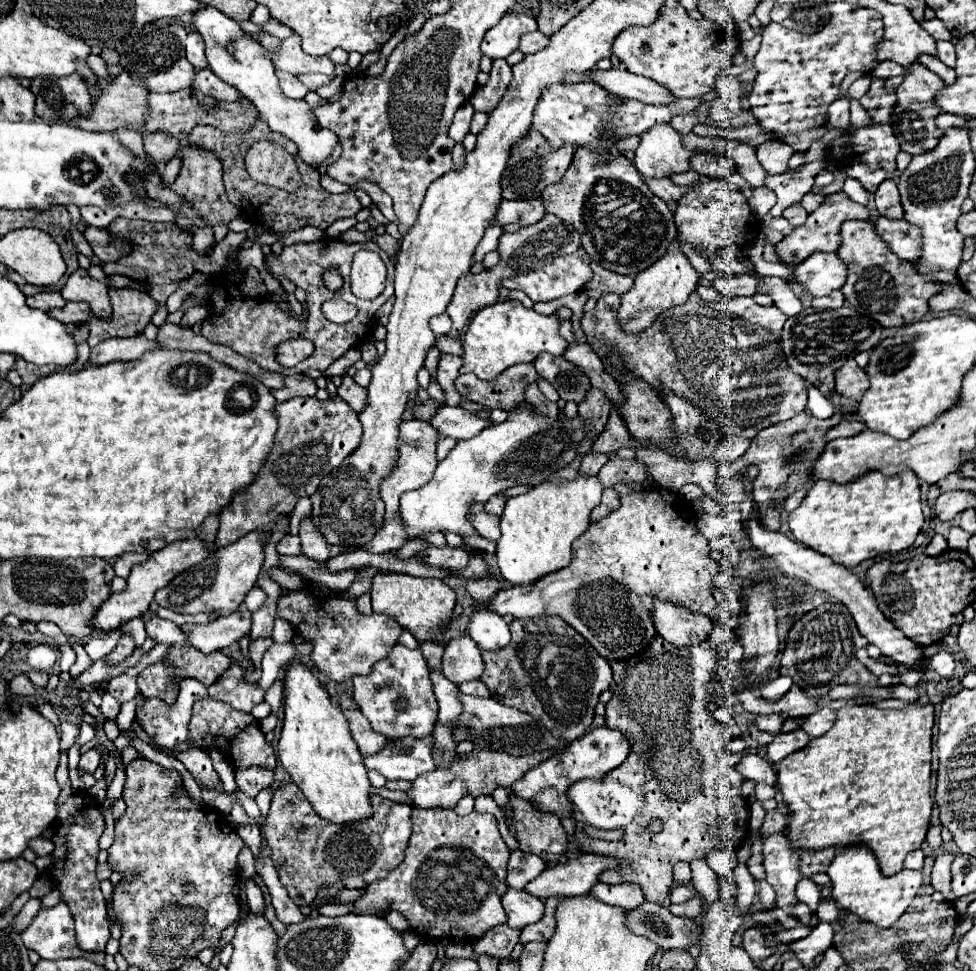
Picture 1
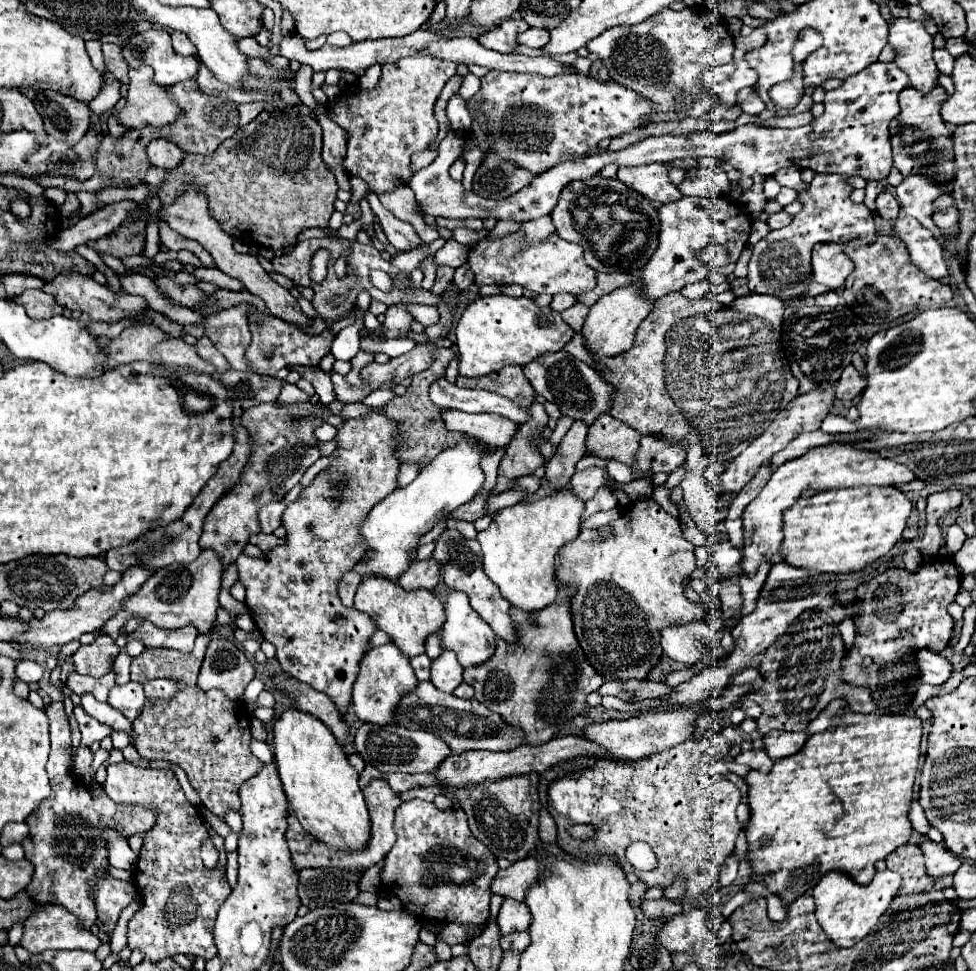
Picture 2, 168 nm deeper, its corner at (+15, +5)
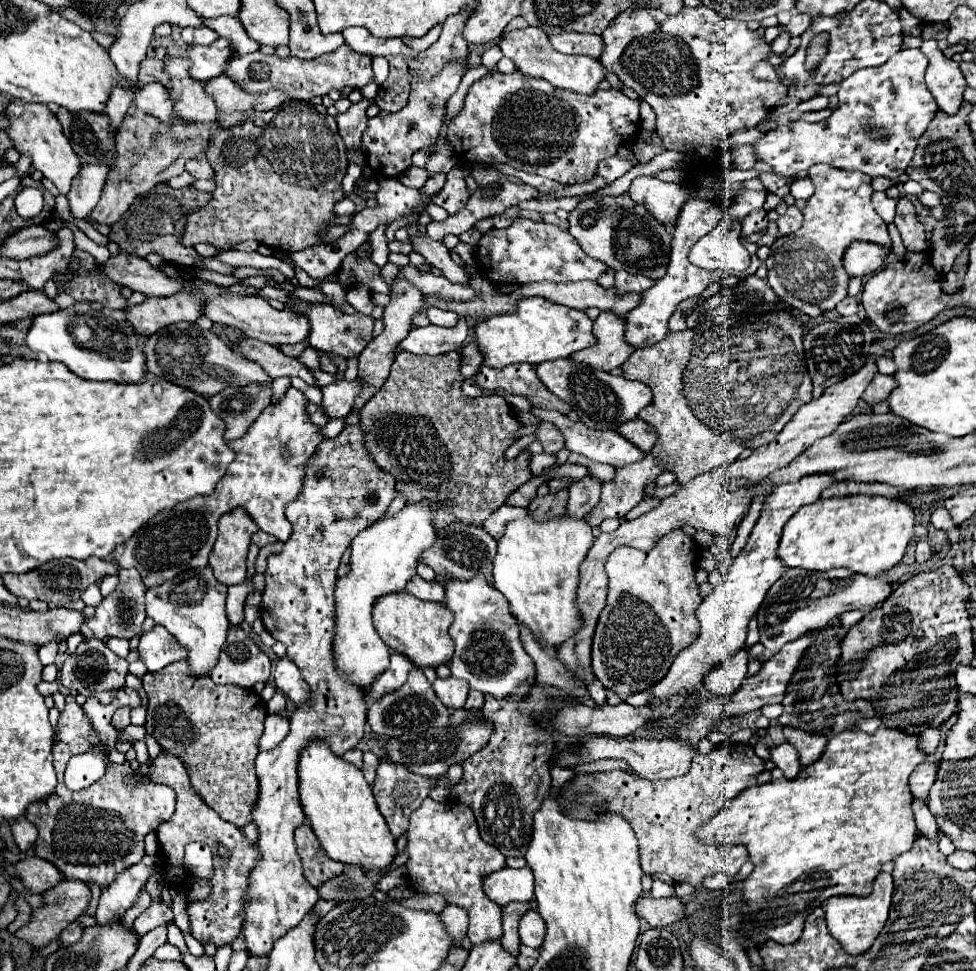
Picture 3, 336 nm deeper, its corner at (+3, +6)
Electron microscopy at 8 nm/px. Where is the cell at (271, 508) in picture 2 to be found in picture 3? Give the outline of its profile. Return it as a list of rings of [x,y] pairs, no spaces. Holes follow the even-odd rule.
[[[293,386],[279,402],[269,404],[241,438],[229,442],[235,460],[229,464],[221,482],[217,482],[215,492],[211,496],[195,496],[193,500],[181,502],[173,510],[163,510],[151,518],[141,530],[137,530],[137,534],[133,534],[133,538],[115,548],[117,564],[121,568],[137,568],[147,588],[159,586],[183,570],[205,566],[217,538],[219,516],[235,508],[245,508],[263,532],[285,542],[291,536],[285,508],[299,496],[305,478],[305,464],[325,440],[321,428],[309,420],[307,404],[307,396]],[[281,446],[289,446],[291,460],[281,458]]]

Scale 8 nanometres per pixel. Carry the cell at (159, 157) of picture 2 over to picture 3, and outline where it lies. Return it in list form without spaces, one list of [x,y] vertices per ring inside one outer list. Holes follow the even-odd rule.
[[[193,158],[193,160],[187,160],[185,164],[185,170],[193,176],[193,178],[213,178],[213,168],[207,164],[205,158]]]

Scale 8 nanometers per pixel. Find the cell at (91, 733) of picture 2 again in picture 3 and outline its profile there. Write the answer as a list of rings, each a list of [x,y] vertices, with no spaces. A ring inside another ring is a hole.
[[[119,708],[115,714],[113,714],[113,728],[115,730],[123,730],[129,726],[129,708]]]

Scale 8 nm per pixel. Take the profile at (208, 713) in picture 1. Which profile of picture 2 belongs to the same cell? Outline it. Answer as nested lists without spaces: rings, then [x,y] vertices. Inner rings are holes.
[[[199,635],[195,641],[195,647],[191,653],[179,653],[179,651],[143,651],[139,657],[131,663],[131,681],[147,683],[151,679],[173,679],[177,681],[177,693],[169,701],[159,699],[147,699],[145,707],[141,709],[139,717],[131,723],[133,735],[135,735],[135,749],[143,759],[165,759],[171,763],[177,763],[185,773],[193,789],[199,793],[201,805],[215,813],[219,819],[225,819],[227,811],[239,811],[239,785],[253,777],[261,769],[261,761],[251,753],[249,741],[251,741],[251,729],[249,719],[251,713],[243,701],[231,701],[225,693],[207,693],[197,688],[197,678],[202,666],[205,649],[209,645],[207,635]]]

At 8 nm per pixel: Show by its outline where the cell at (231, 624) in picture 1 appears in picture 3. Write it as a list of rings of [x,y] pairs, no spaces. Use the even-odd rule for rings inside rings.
[[[155,626],[141,636],[139,654],[145,660],[149,672],[157,672],[167,664],[185,658],[185,650],[181,650],[181,646],[173,642],[173,636],[161,626]]]

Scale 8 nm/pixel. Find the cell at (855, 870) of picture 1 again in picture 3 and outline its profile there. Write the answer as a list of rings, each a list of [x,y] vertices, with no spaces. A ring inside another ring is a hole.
[[[883,872],[877,876],[877,884],[873,892],[865,898],[857,896],[833,896],[825,902],[825,920],[831,936],[843,946],[845,952],[849,954],[863,954],[871,948],[873,940],[879,936],[883,930],[883,924],[887,922],[889,916],[889,906],[891,906],[891,896],[893,896],[893,876]]]

